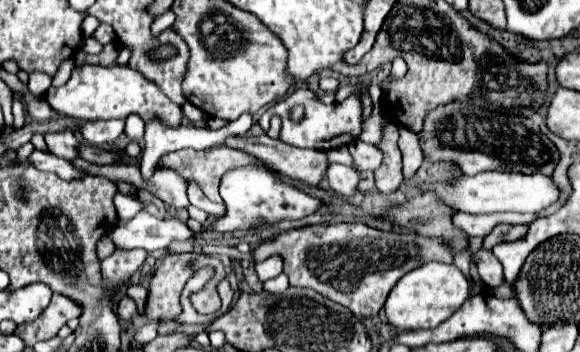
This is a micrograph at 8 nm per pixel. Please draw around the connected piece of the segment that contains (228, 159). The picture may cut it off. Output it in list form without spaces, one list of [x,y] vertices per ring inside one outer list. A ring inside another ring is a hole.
[[[211,148],[208,150],[178,150],[170,152],[162,158],[160,166],[168,166],[178,170],[186,180],[196,180],[204,194],[216,203],[223,203],[219,194],[222,176],[236,168],[250,164],[254,158],[234,148]]]

